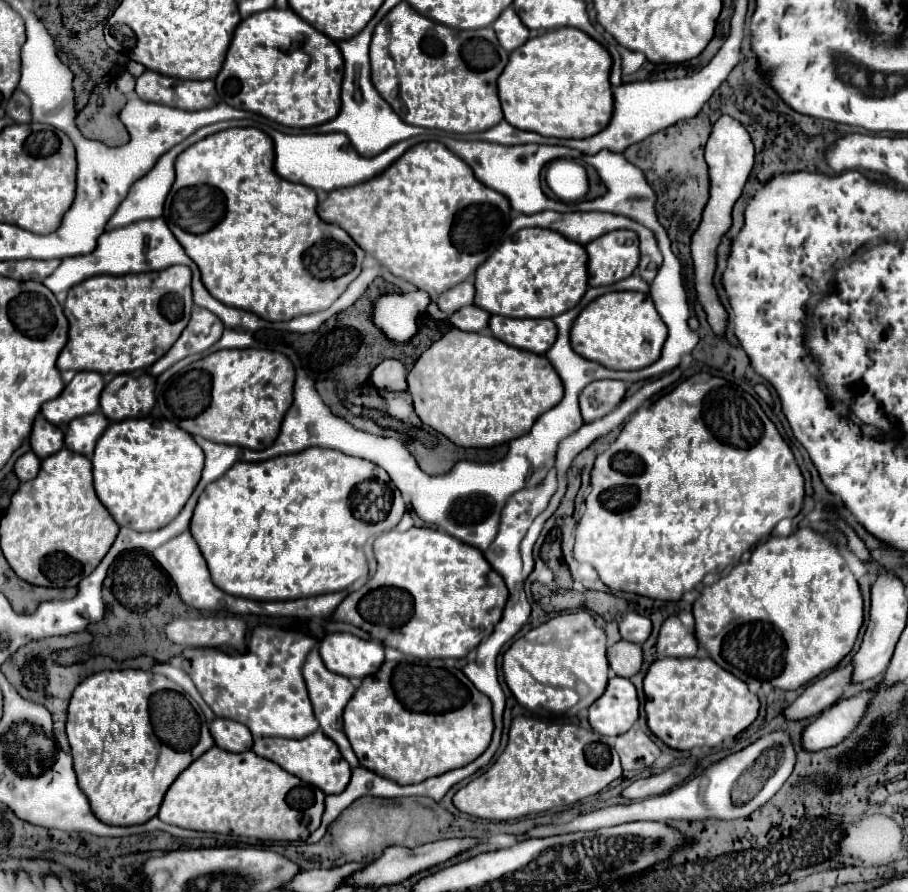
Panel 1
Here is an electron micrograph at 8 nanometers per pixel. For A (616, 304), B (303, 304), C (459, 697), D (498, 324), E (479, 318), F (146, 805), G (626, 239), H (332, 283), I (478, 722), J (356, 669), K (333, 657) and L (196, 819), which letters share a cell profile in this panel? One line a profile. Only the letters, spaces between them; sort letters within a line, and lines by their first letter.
A
B H
C I
D
E
F
G
J K
L

